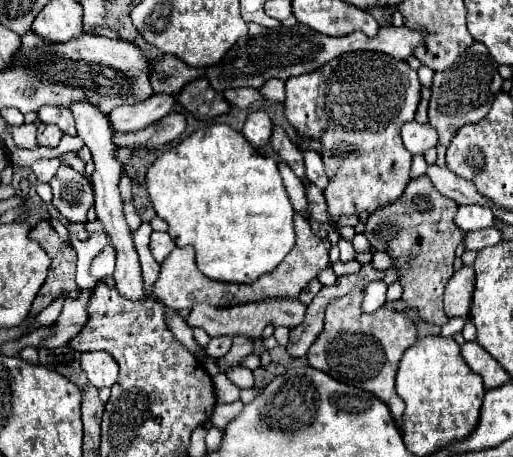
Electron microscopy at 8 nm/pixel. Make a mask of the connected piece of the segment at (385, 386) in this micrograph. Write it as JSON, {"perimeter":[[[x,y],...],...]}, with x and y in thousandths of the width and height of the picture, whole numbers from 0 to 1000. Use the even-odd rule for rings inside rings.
{"perimeter":[[[690,635],[671,652],[647,656],[647,665],[639,665],[632,726],[604,757],[596,783],[608,805],[635,814],[663,836],[674,832],[674,840],[682,845],[698,845],[733,862],[756,884],[772,928],[780,932],[788,880],[768,853],[768,827],[788,766],[811,748],[811,718],[784,683],[772,683],[756,670],[745,670],[725,687],[702,683],[702,648],[706,635]]]}

